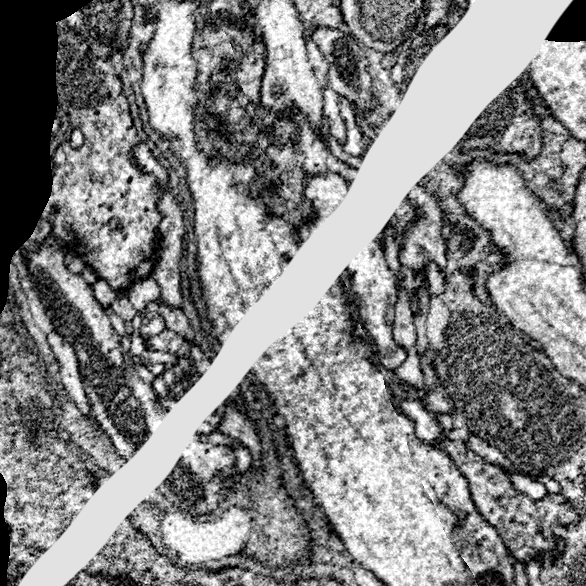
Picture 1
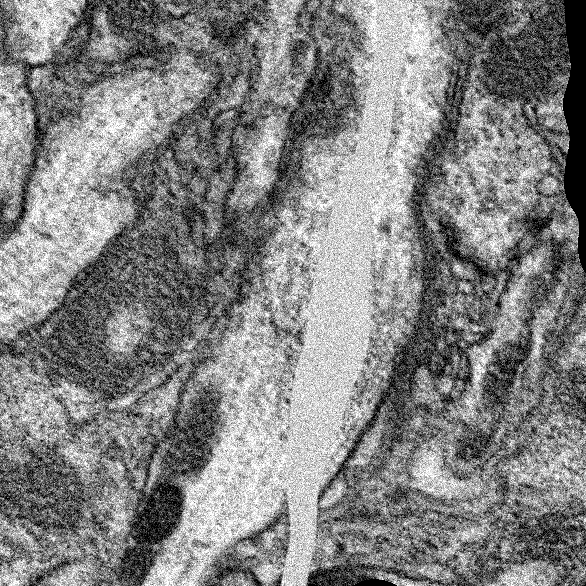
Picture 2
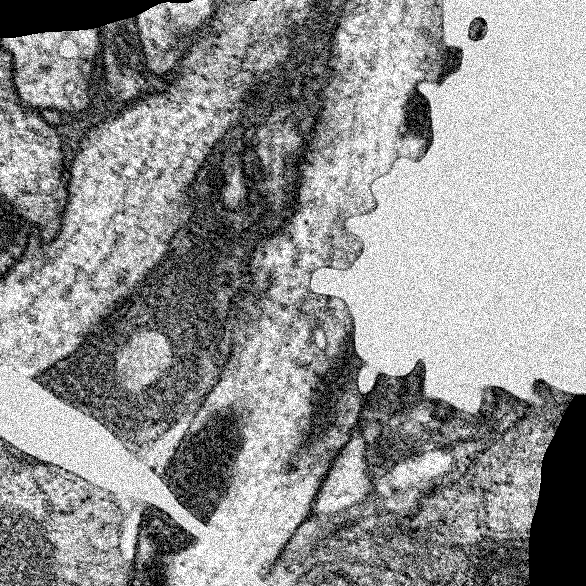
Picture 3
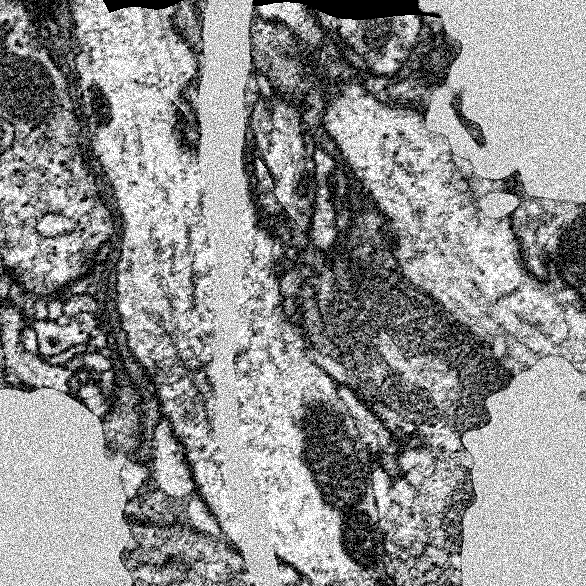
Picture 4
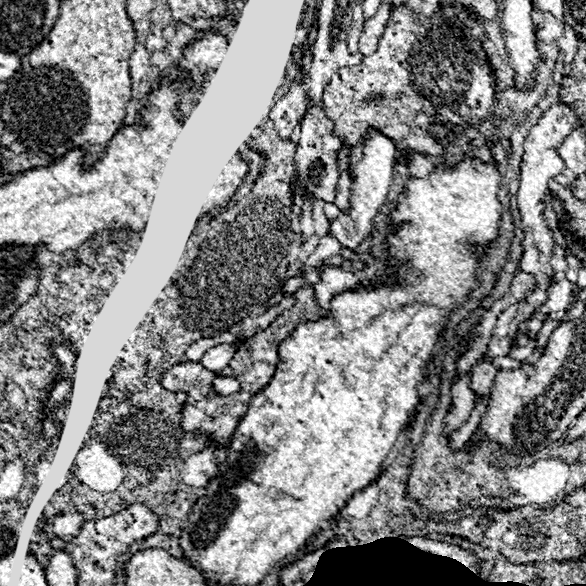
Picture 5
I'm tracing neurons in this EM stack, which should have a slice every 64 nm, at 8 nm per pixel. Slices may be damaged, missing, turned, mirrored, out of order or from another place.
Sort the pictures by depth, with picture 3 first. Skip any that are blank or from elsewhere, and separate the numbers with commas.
3, 4, 2, 1, 5

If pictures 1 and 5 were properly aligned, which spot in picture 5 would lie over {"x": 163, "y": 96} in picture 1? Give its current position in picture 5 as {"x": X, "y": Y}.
{"x": 527, "y": 61}

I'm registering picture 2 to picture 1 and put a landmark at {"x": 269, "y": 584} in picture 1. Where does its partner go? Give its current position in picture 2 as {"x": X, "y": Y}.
{"x": 394, "y": 540}

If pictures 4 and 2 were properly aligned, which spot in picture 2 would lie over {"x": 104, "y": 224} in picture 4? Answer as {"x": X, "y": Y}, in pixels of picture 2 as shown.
{"x": 434, "y": 202}

